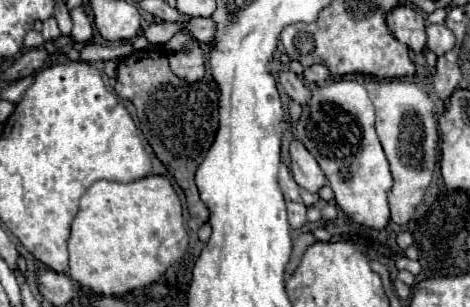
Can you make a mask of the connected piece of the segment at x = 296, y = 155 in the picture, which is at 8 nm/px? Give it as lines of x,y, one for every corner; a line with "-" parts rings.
299,140
291,142
289,152
291,152
291,172
295,182
301,188
317,194
325,184
325,174
321,172
315,158
307,152
307,148

